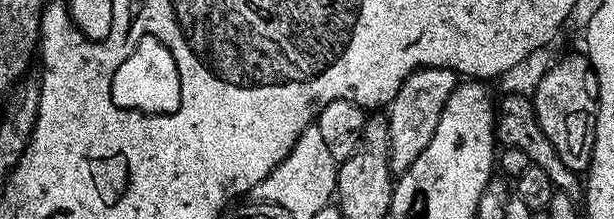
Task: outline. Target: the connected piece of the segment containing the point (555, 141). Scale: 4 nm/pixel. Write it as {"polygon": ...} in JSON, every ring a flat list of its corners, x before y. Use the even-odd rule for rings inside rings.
{"polygon":[[585,52,570,53,562,57,542,78,532,92,534,114,540,123,540,131,548,137,552,147,556,147,556,155,572,170,582,175,590,167,594,150,594,128,598,103,596,85,592,80,590,58]]}

